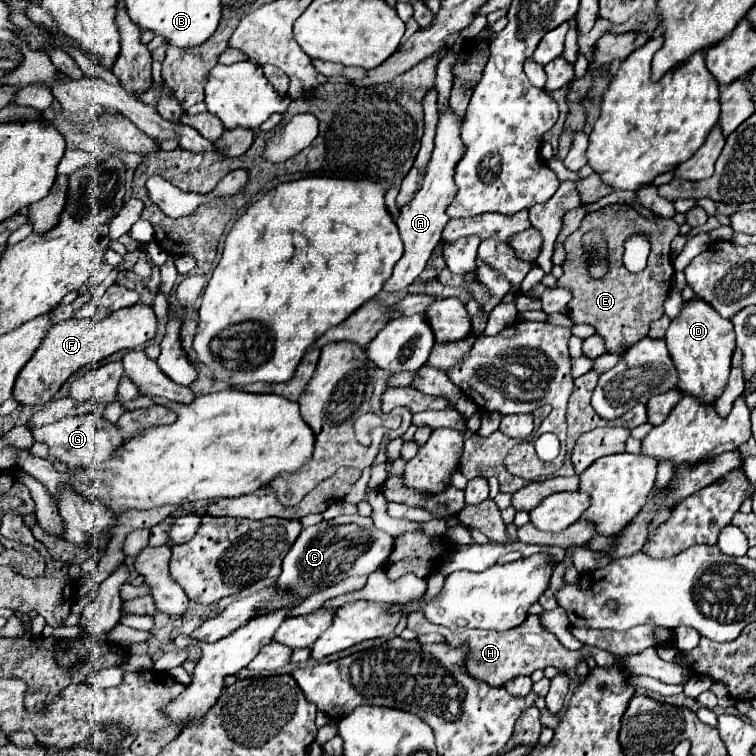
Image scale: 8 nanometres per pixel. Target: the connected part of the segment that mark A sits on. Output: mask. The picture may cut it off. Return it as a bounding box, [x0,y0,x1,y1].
[384,104,464,292]

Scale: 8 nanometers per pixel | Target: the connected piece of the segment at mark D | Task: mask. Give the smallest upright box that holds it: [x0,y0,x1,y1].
[664,298,736,404]

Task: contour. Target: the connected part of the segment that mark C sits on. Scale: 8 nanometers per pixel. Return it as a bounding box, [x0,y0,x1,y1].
[276,514,394,604]

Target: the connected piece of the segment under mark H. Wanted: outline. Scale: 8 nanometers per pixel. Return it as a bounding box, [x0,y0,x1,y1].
[444,614,620,686]

